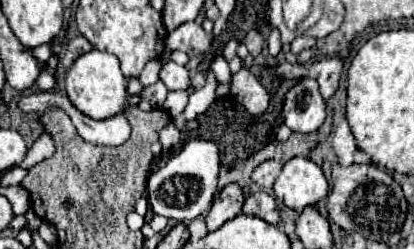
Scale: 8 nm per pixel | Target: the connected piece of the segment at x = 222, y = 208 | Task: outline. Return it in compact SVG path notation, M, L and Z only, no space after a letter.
M230 183L226 185L214 199L214 205L210 209L210 213L206 215L206 225L208 231L216 231L222 223L226 223L228 219L236 217L242 213L242 205L244 205L244 191L238 183Z

